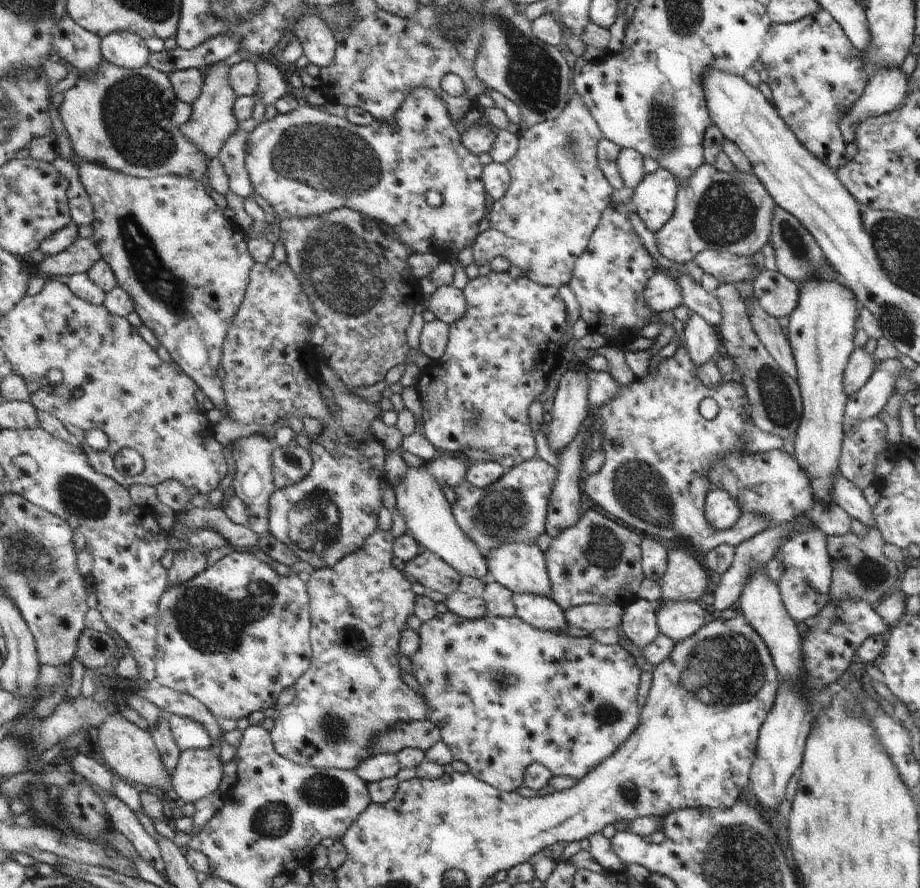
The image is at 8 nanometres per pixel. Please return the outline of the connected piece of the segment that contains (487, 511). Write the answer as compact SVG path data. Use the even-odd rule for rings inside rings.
M533 458L527 462L509 464L507 474L487 490L479 490L469 482L463 482L463 486L455 490L455 518L467 534L475 536L475 542L485 556L497 544L497 540L535 542L543 532L547 532L547 516L551 508L551 490L555 490L555 478L555 468L551 464Z

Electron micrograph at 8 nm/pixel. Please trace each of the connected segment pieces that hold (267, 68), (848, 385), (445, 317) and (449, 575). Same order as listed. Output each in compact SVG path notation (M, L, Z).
M257 60L257 76L259 76L259 86L255 92L255 98L265 106L273 108L281 98L287 94L287 82L285 82L285 72L279 68L277 62L273 60Z
M853 350L851 358L847 360L843 374L841 374L843 396L849 398L851 394L859 392L865 386L865 382L871 378L871 374L873 374L871 356L863 354L863 350Z
M443 286L443 290L439 290L439 294L429 300L429 312L447 326L461 322L467 316L469 306L471 304L465 298L465 290L455 286Z
M423 552L415 560L405 564L405 572L413 576L423 588L431 588L439 594L453 594L459 590L463 576L449 564L445 564L437 554Z

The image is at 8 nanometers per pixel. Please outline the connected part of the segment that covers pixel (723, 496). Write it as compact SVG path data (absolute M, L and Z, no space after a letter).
M713 486L707 492L703 502L703 512L711 528L717 528L717 530L729 528L737 520L737 516L741 516L739 502L719 486Z

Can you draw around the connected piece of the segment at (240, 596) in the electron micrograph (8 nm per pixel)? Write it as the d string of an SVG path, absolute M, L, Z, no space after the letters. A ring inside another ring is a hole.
M237 552L229 554L221 558L215 566L201 572L189 584L173 586L167 590L167 594L163 594L163 600L159 602L159 642L157 642L159 644L159 674L157 674L155 684L197 698L217 720L241 720L241 718L249 718L255 712L267 712L269 706L277 702L277 696L281 692L285 692L287 688L291 690L299 682L299 678L303 678L303 674L311 670L313 654L315 654L315 648L311 642L311 630L313 630L311 596L309 596L307 584L301 582L301 578L279 576L279 572L271 564L263 562L257 554L237 554Z

